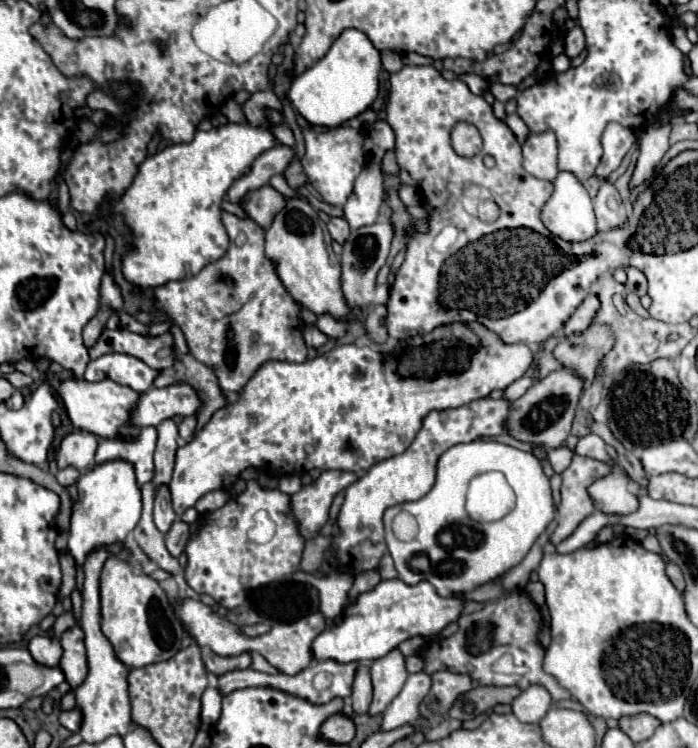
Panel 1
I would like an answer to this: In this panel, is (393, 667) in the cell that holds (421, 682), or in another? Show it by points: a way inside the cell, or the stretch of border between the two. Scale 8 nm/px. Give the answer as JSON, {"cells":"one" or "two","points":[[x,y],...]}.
{"cells":"two","points":[[382,714],[393,701],[393,698],[399,694],[410,673]]}

